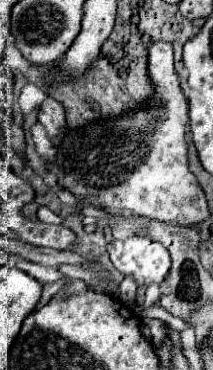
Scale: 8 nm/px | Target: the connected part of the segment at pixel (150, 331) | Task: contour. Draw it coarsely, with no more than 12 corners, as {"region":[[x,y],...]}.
{"region":[[147,319],[143,335],[151,339],[153,347],[161,345],[163,323]]}

